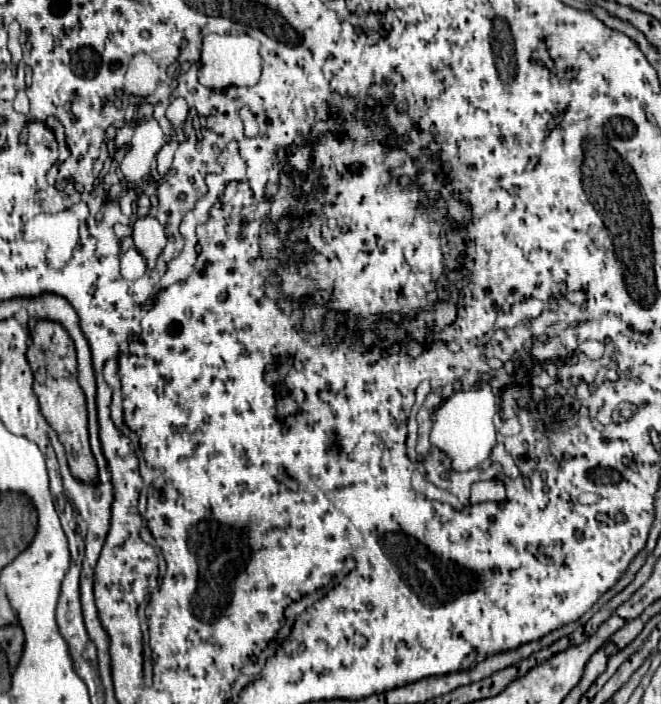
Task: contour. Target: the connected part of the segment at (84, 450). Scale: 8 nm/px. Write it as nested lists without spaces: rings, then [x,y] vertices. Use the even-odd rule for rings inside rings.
[[[39,320],[31,334],[31,346],[27,350],[29,364],[35,374],[33,390],[39,400],[41,414],[45,416],[47,424],[57,432],[61,444],[65,446],[67,460],[71,474],[87,484],[97,484],[97,462],[89,448],[89,434],[87,434],[87,408],[85,408],[85,396],[77,382],[77,358],[75,358],[75,346],[69,338],[67,330],[49,320]]]

